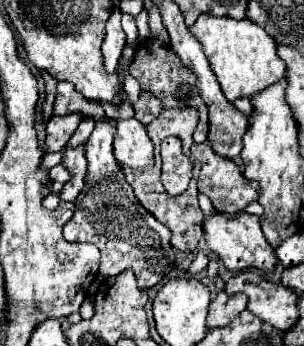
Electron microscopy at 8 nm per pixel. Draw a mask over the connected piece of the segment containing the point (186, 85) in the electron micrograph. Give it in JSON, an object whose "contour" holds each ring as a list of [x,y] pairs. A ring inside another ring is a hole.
{"contour":[[[149,39],[149,41],[141,43],[139,49],[137,49],[137,53],[135,53],[135,57],[133,57],[129,73],[141,83],[143,91],[149,91],[155,97],[159,97],[161,103],[163,103],[163,107],[193,105],[199,111],[203,111],[203,123],[195,129],[193,139],[195,139],[195,143],[207,141],[207,105],[203,103],[203,99],[195,91],[195,77],[193,77],[193,73],[181,65],[181,59],[171,49],[161,47],[161,43],[157,39]]]}

